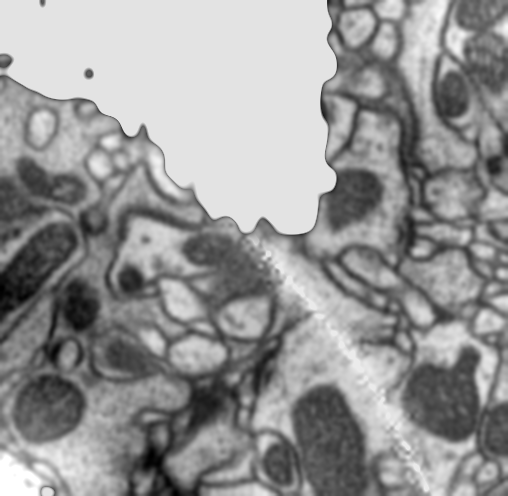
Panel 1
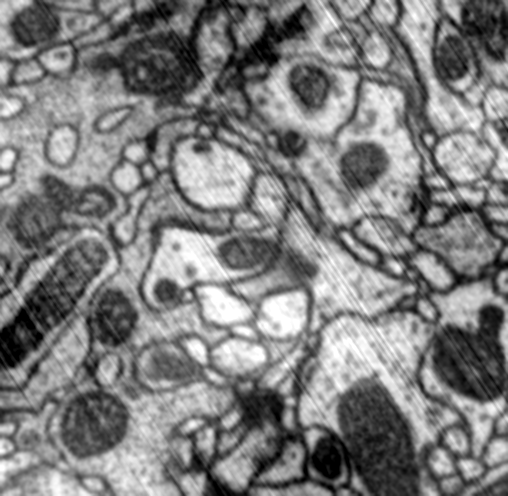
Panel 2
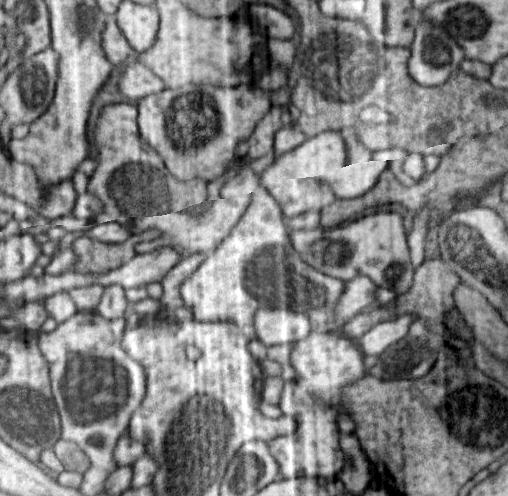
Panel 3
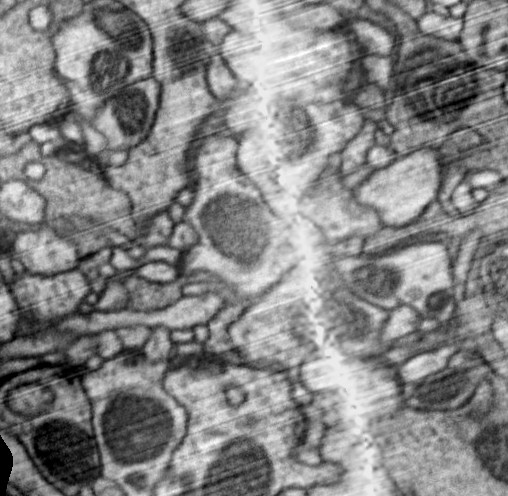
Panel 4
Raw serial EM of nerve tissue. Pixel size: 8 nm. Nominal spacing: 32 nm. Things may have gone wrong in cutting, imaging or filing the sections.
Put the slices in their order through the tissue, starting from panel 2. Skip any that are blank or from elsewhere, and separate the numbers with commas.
2, 1, 3, 4

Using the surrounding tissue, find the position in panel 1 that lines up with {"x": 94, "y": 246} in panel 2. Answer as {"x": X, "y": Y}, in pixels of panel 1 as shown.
{"x": 64, "y": 232}

